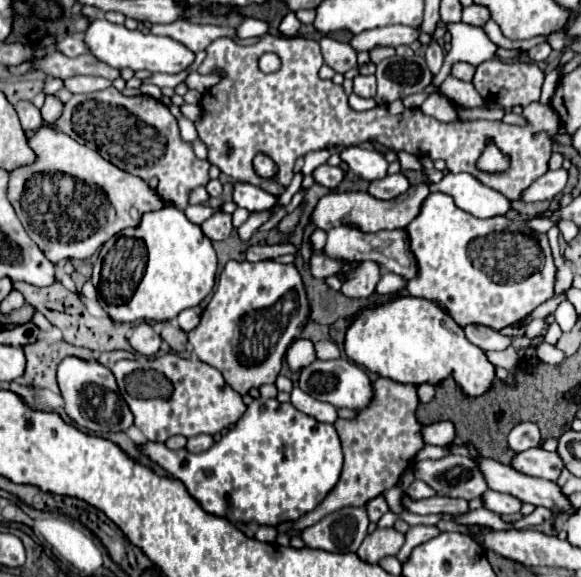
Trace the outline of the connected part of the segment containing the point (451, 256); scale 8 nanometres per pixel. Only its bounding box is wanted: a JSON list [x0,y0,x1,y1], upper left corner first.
[406,191,556,329]

